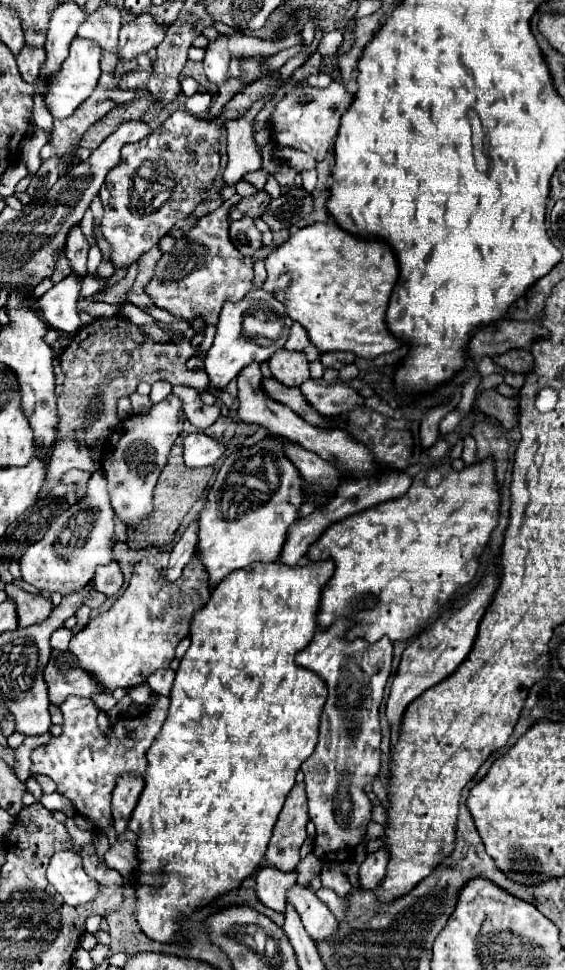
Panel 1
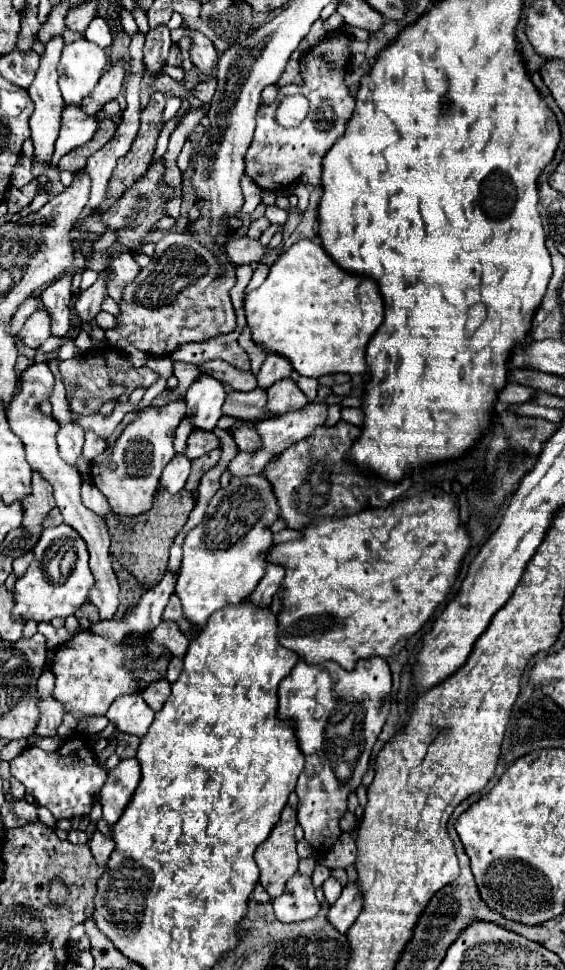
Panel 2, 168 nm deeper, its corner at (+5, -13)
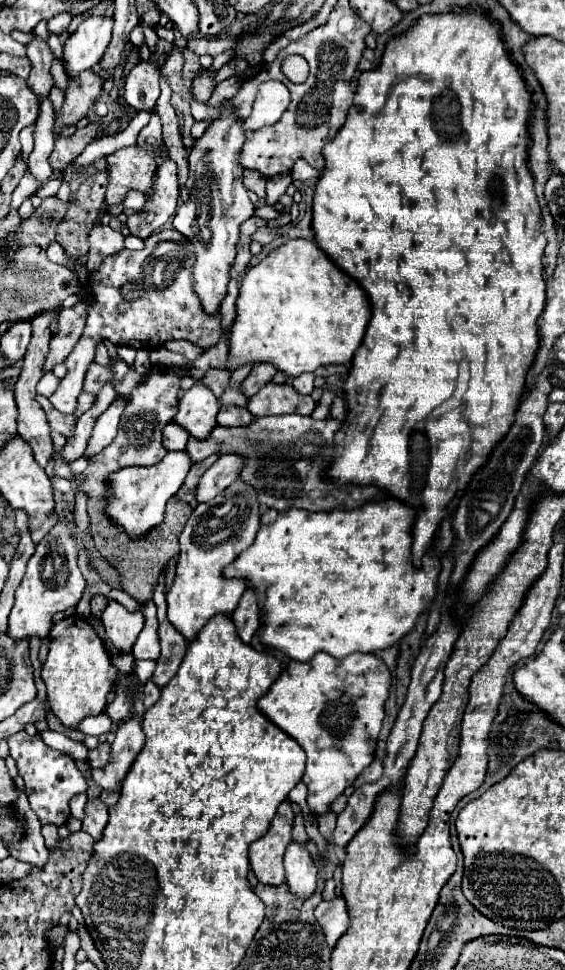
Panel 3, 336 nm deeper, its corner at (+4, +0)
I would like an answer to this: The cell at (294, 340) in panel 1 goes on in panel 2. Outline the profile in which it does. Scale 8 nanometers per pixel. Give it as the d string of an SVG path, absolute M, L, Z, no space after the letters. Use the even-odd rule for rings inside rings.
M270 352L270 354L266 354L266 360L264 360L256 380L258 380L260 388L268 388L274 382L290 376L290 372L292 372L292 364L288 364L288 360L284 360L284 356L276 356Z

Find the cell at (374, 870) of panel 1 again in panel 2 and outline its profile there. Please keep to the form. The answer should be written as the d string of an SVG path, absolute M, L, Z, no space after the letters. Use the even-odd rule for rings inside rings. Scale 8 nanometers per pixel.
M358 884L344 886L340 898L330 906L328 920L338 928L340 932L348 932L348 928L356 922L358 914L362 912L362 892Z

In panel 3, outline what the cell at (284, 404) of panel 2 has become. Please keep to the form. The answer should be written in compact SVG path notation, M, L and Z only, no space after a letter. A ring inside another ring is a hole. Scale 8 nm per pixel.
M267 383L257 395L253 395L249 399L247 409L255 417L285 415L285 413L311 415L311 411L315 409L315 401L309 395L301 395L301 393L293 391L291 385Z

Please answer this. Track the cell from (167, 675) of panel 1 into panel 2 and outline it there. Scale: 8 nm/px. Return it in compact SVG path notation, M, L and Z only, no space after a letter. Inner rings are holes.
M156 680L156 682L152 682L152 684L142 692L146 704L148 704L152 710L160 710L160 708L164 706L168 694L170 694L170 682L168 682L168 680Z

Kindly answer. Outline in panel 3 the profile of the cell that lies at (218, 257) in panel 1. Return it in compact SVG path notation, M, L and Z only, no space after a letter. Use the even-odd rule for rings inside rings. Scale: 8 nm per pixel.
M161 229L145 239L145 247L141 251L121 249L117 255L105 259L97 271L89 273L89 295L83 299L87 305L85 329L65 361L69 373L63 377L61 387L49 397L55 409L63 415L75 413L85 369L93 363L95 349L101 341L147 351L153 351L171 339L187 339L203 349L209 349L219 341L221 315L217 313L209 317L203 313L199 297L193 291L193 261L193 245L175 229Z

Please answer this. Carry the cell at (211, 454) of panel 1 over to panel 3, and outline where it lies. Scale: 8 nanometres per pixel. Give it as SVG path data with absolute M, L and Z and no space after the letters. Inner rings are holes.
M167 453L161 463L153 467L125 467L109 475L109 491L107 491L107 507L105 515L111 523L119 525L129 539L143 539L151 529L155 529L163 521L167 501L181 489L185 477L191 469L189 455L183 453Z

